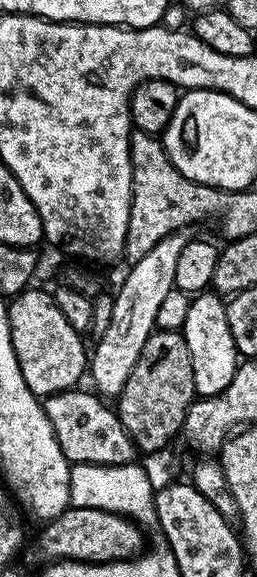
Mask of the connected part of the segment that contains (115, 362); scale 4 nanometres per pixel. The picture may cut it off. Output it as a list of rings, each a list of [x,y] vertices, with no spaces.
[[[185,229],[175,231],[173,235],[168,235],[162,241],[158,241],[158,245],[154,245],[154,249],[150,249],[150,253],[146,253],[146,257],[135,260],[129,266],[132,268],[129,269],[128,276],[121,281],[120,288],[114,291],[114,309],[110,313],[110,325],[106,325],[106,333],[98,336],[95,340],[97,342],[96,348],[91,348],[90,351],[90,379],[92,375],[93,383],[91,386],[101,396],[109,397],[108,395],[112,395],[112,397],[119,397],[122,393],[122,389],[126,385],[126,381],[130,377],[130,373],[134,369],[146,341],[152,336],[153,331],[157,330],[158,309],[161,307],[166,293],[173,291],[176,285],[174,281],[174,265],[178,261],[179,255],[181,255],[182,249],[186,249],[186,245],[192,238],[194,238],[193,232]]]

